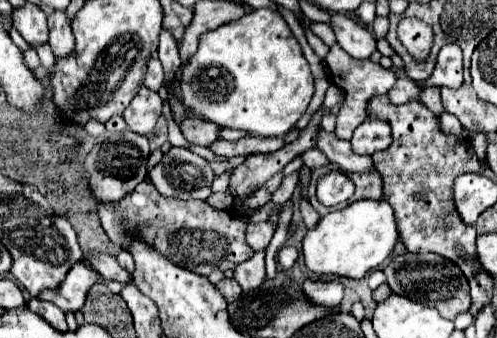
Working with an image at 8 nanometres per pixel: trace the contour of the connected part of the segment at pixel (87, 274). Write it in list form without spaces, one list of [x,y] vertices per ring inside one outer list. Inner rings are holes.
[[[76,263],[70,269],[70,275],[66,275],[62,287],[58,287],[58,295],[42,295],[44,301],[52,301],[58,305],[64,313],[76,313],[86,303],[86,295],[92,289],[92,285],[104,283],[112,293],[122,291],[122,283],[108,281],[102,275],[98,275],[92,267],[86,267],[84,263]]]

